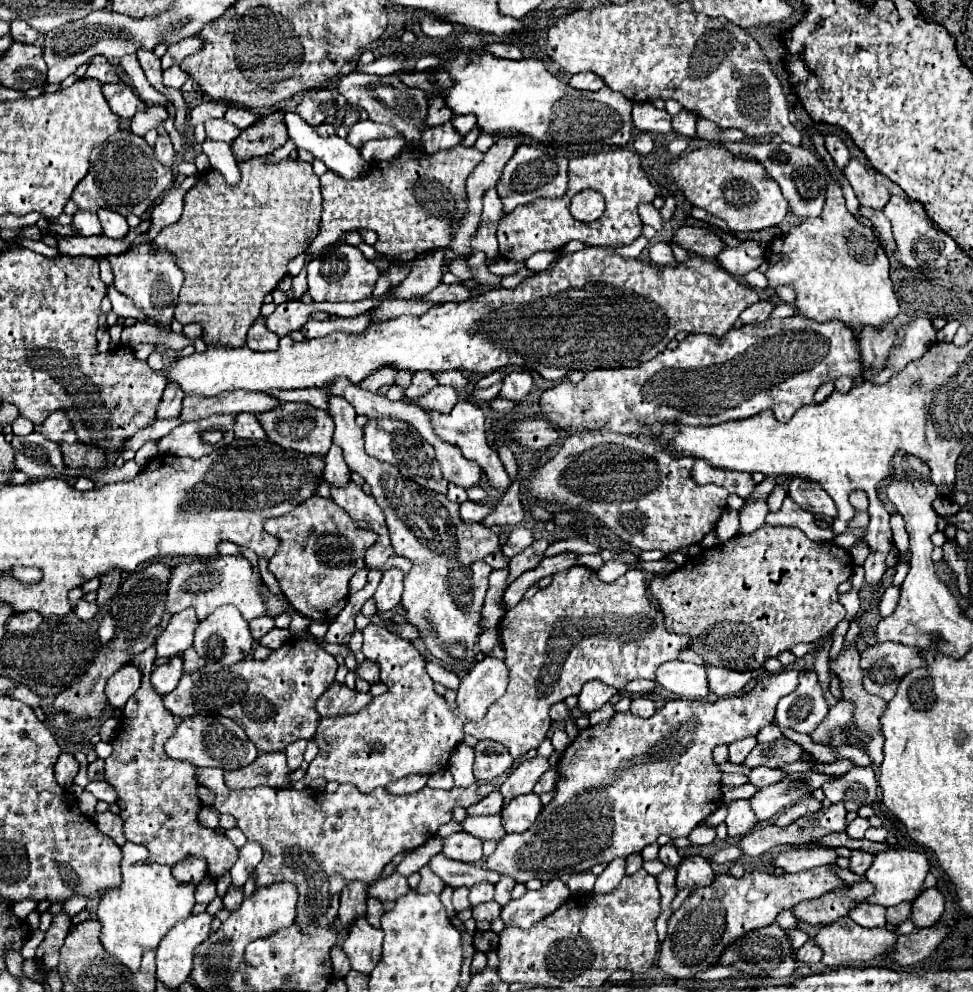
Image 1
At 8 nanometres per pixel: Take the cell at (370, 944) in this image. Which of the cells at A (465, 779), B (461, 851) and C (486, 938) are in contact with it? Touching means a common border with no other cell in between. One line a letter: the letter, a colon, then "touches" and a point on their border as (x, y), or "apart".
A: apart
B: apart
C: apart

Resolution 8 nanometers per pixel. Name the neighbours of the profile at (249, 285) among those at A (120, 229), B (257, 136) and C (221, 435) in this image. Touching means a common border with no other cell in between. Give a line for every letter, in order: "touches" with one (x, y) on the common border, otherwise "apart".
A: apart
B: touches (251, 158)
C: apart

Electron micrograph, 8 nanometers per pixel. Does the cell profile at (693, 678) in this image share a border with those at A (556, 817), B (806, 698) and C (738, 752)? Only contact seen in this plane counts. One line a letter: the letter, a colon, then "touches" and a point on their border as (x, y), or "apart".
A: touches (693, 699)
B: apart
C: apart

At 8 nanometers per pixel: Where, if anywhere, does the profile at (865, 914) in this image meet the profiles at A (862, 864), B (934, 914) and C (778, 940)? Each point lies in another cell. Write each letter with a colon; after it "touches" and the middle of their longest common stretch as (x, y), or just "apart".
A: apart
B: apart
C: apart

